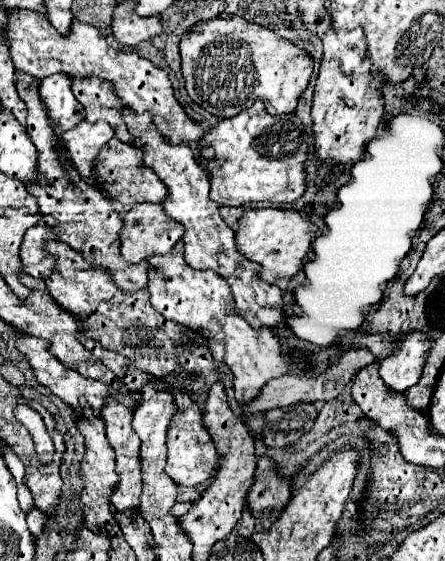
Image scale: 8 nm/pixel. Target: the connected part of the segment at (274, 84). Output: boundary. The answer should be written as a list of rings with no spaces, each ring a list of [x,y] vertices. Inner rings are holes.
[[[240,16],[194,24],[180,40],[180,58],[188,96],[216,118],[230,118],[256,100],[264,102],[268,114],[290,114],[312,76],[312,60],[304,50]]]

